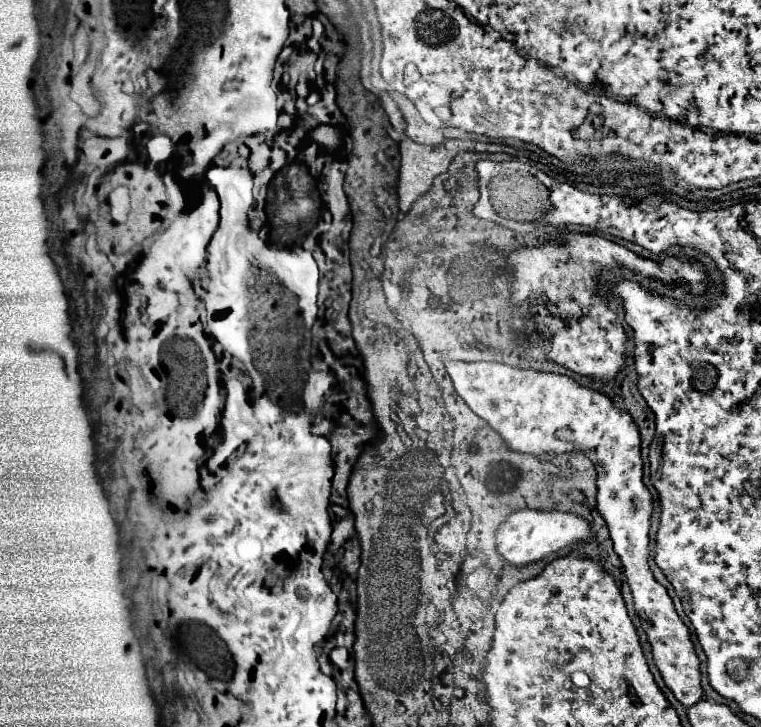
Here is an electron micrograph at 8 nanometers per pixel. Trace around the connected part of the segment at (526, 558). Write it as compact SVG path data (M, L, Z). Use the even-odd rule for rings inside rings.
M526 508L526 510L512 512L500 524L500 528L496 532L496 548L498 548L498 554L504 558L506 564L510 564L514 568L522 568L522 566L528 566L528 564L534 564L534 562L546 558L548 554L564 550L572 544L586 542L592 536L594 536L594 532L584 522L584 518L578 514L558 512L558 510L544 512L544 510Z

